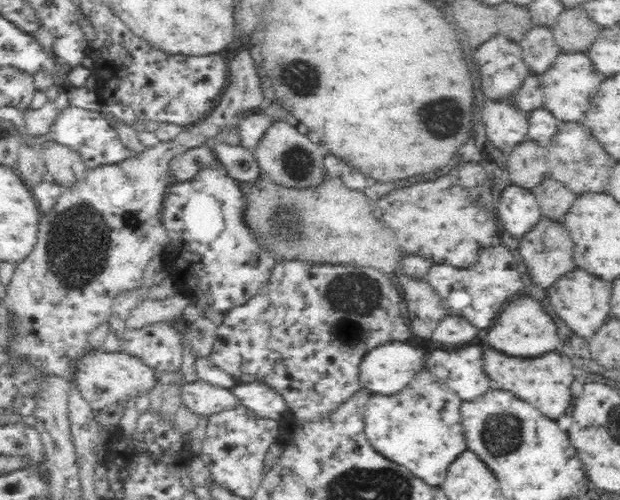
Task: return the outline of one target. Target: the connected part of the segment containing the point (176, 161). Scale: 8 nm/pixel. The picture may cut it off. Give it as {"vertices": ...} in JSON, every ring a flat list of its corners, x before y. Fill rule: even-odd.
{"vertices":[[210,144,189,148,183,153,177,154,171,159,169,166,172,179,177,184,195,179,201,169,221,170,224,174,227,174,227,168,213,154]]}

